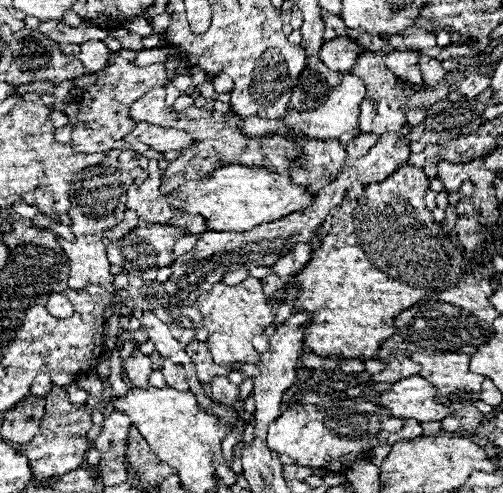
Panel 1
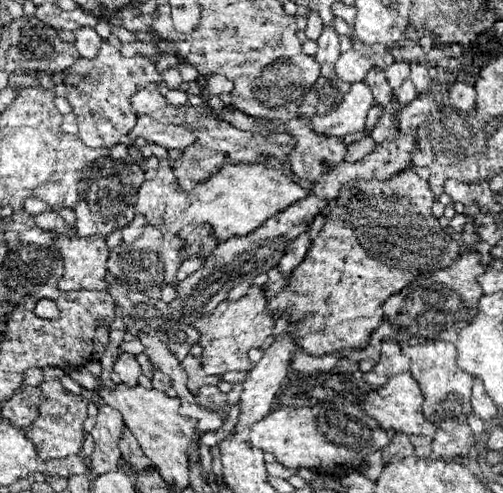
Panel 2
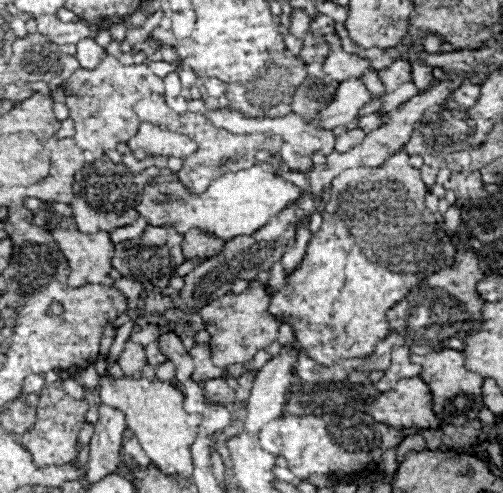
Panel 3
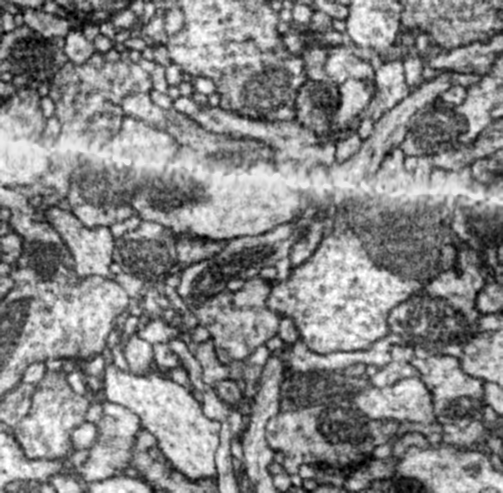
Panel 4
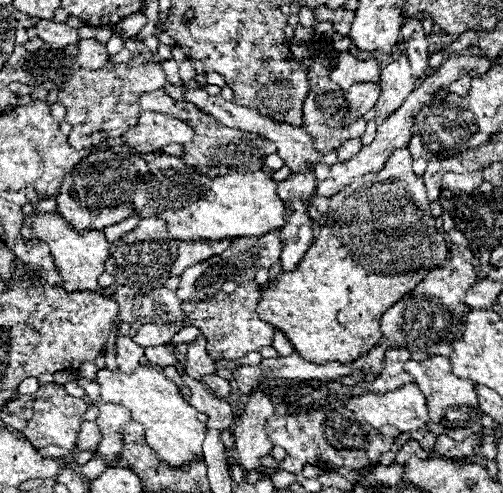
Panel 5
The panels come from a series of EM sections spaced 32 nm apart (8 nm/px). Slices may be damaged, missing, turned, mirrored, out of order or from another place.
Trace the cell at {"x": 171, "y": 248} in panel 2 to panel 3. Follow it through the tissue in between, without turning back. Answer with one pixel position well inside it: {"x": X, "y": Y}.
{"x": 150, "y": 260}

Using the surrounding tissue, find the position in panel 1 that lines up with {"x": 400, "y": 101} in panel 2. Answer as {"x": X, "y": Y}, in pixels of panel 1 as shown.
{"x": 402, "y": 90}

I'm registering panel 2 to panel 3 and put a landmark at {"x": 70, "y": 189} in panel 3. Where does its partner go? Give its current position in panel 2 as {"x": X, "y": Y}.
{"x": 73, "y": 190}

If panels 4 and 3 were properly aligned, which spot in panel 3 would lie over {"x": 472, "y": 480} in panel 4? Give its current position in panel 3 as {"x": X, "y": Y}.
{"x": 467, "y": 481}

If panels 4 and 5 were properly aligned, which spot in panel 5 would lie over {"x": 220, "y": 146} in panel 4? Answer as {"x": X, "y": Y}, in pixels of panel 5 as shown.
{"x": 237, "y": 139}

